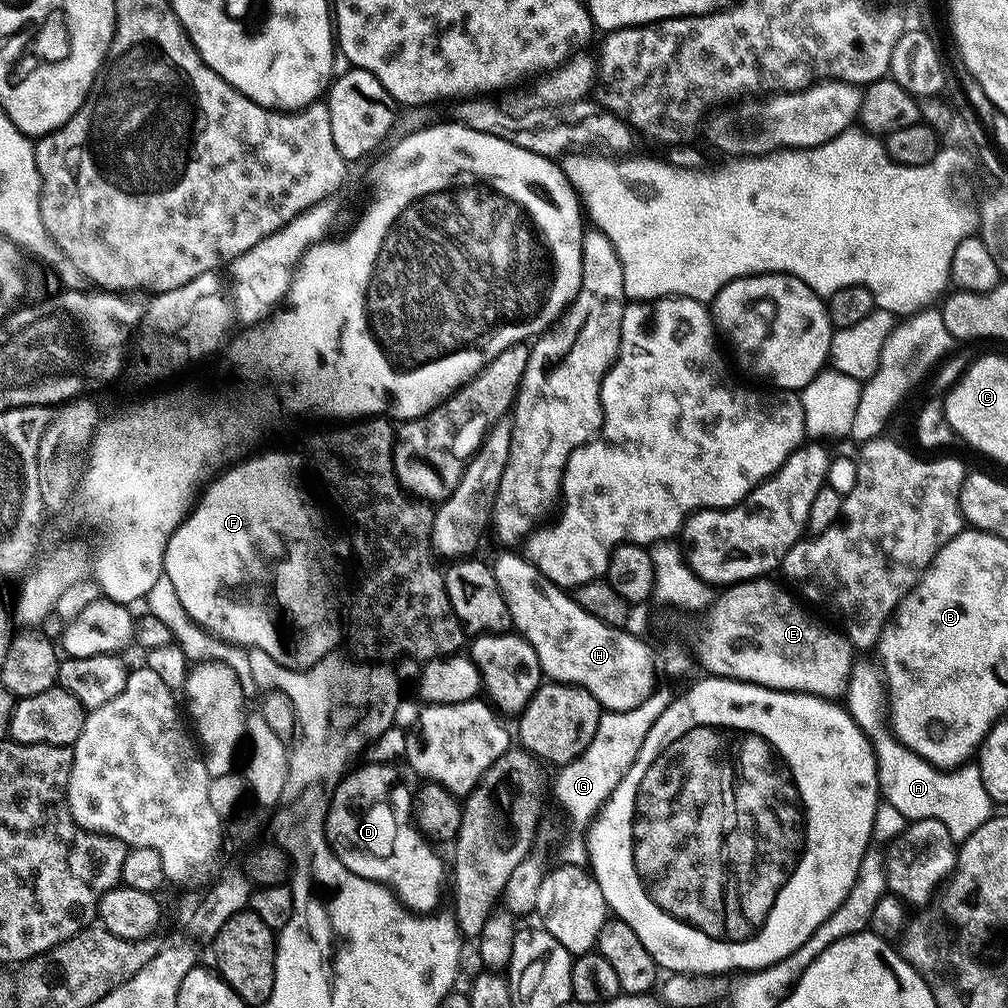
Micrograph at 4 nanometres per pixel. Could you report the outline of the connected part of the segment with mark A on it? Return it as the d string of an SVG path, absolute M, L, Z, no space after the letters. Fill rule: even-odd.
M857 663L852 669L849 678L848 691L846 693L846 707L854 722L864 731L870 746L874 750L876 769L878 770L878 782L880 783L880 795L890 806L905 816L908 822L913 820L937 820L950 830L950 838L957 842L963 842L994 815L994 805L990 794L986 794L986 786L982 786L982 774L975 763L969 762L959 768L945 770L935 768L930 762L926 762L918 754L914 754L906 745L897 740L886 727L886 712L882 707L882 688L876 685L877 671L866 664Z

